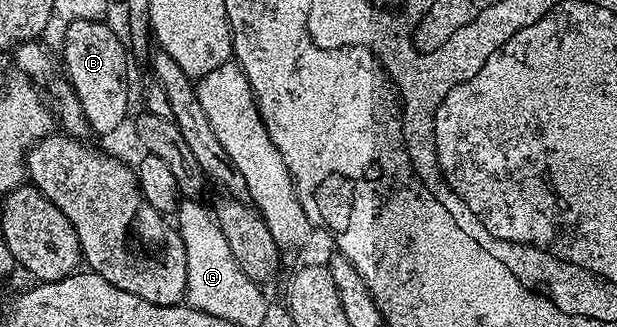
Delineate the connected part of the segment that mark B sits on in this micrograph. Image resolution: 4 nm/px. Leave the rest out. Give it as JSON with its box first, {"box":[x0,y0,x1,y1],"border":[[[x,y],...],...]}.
{"box":[62,20,129,132],"border":[[[79,20],[66,26],[66,38],[62,49],[62,68],[66,73],[74,94],[78,94],[78,102],[82,102],[82,114],[86,114],[89,129],[95,132],[116,132],[124,124],[128,116],[128,84],[124,79],[128,76],[129,49],[125,41],[104,20]]]}

